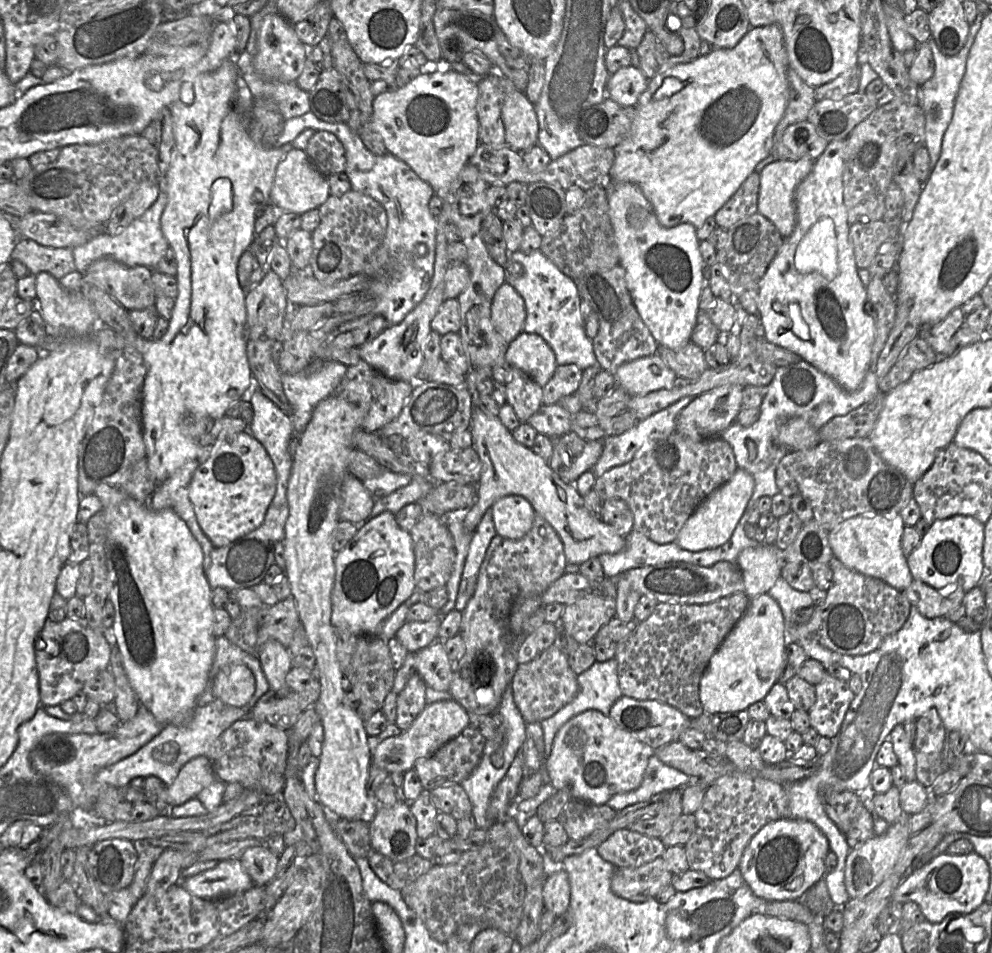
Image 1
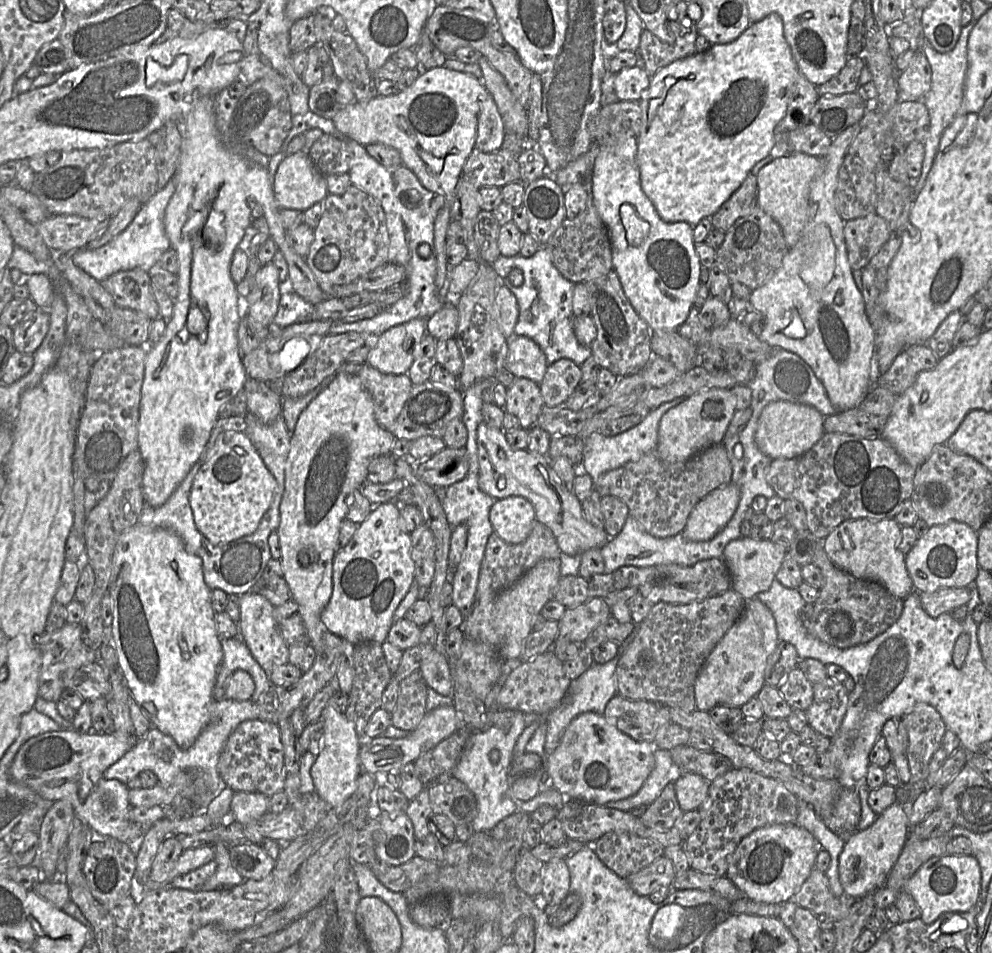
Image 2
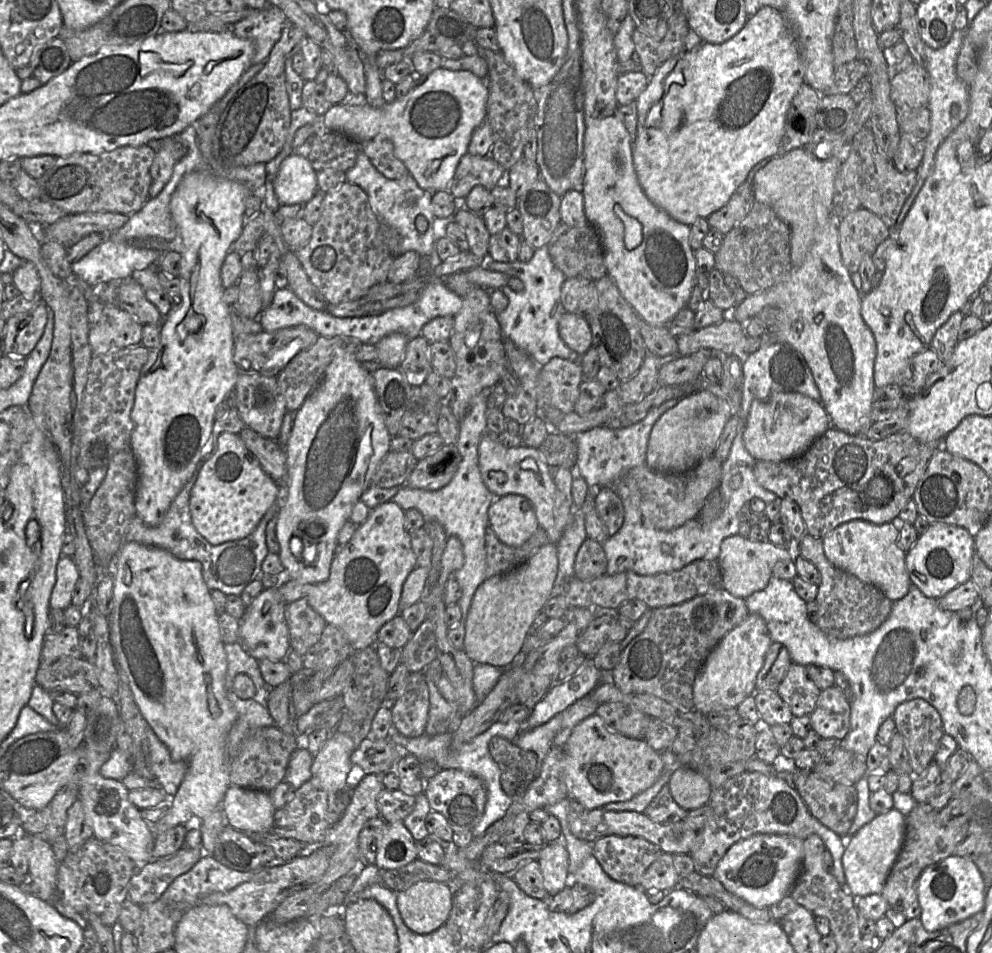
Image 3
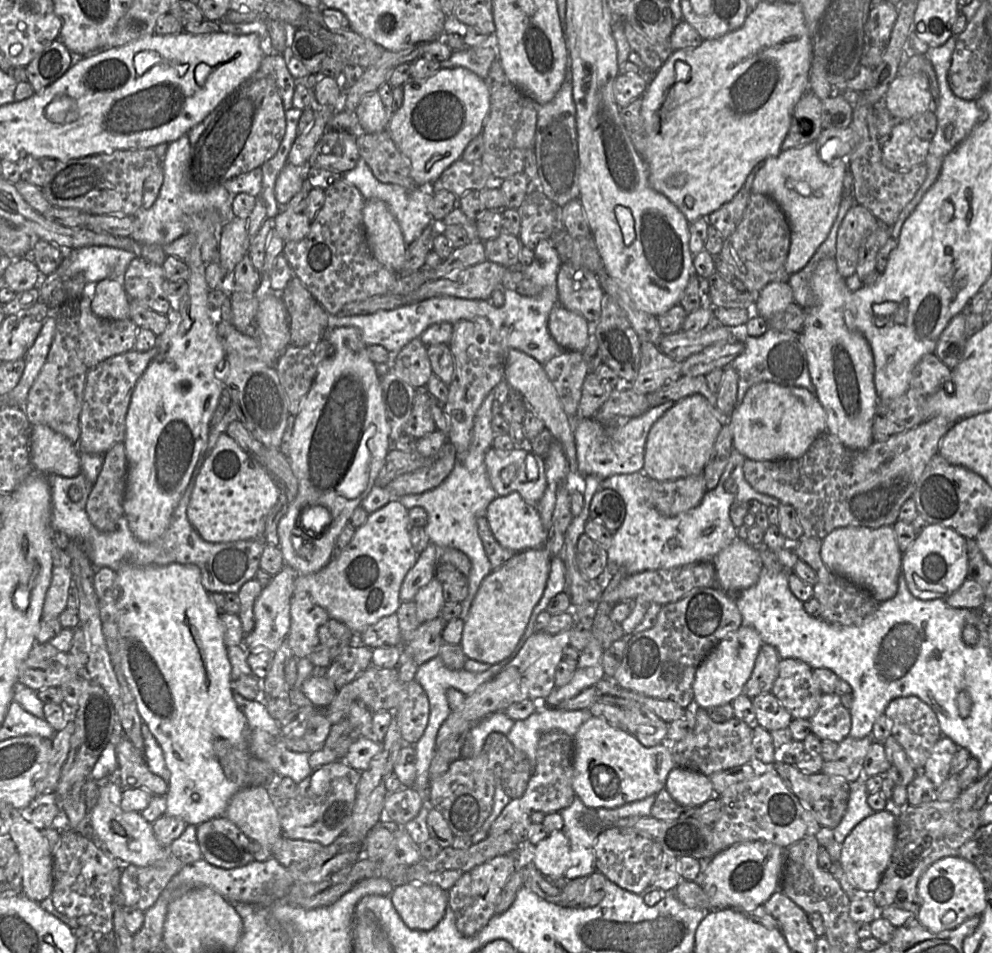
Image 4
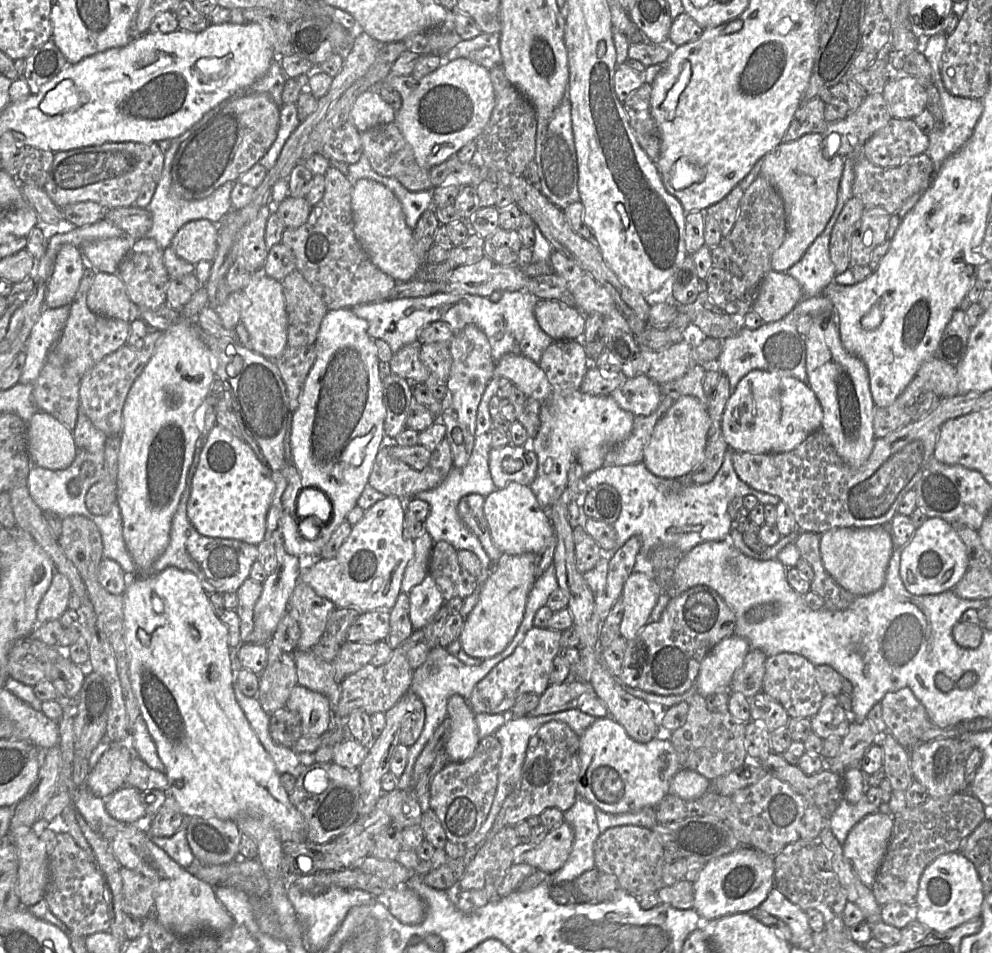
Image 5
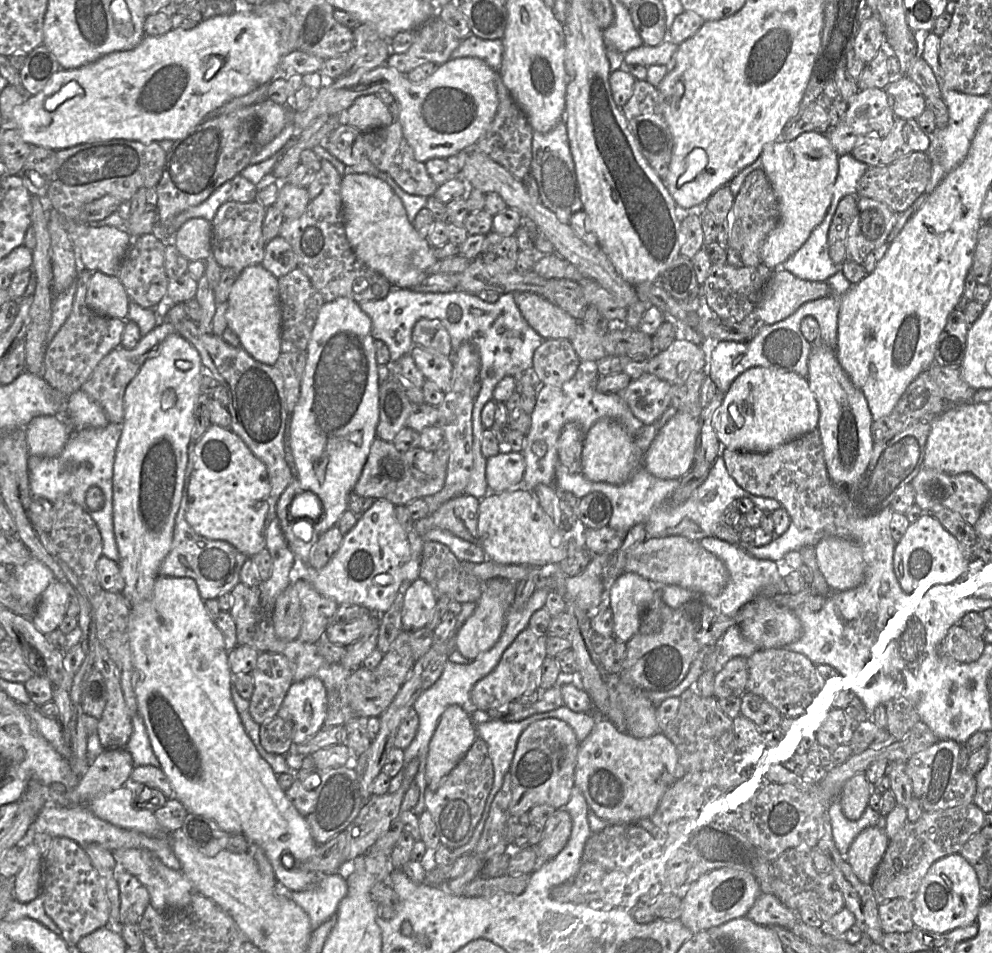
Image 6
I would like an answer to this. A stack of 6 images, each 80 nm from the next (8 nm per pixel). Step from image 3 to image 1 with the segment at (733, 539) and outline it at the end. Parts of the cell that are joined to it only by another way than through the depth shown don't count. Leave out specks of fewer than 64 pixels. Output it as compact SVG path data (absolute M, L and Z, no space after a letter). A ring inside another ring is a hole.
M761 543L744 549L736 564L743 575L744 593L752 599L768 593L774 586L784 565L784 551L775 545Z

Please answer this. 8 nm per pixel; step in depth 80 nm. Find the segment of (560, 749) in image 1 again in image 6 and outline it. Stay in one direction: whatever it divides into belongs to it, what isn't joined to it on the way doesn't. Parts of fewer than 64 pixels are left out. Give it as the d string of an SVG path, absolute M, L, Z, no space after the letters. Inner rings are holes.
M599 717L596 725L580 743L577 763L575 768L575 785L583 793L590 811L596 814L597 817L607 821L610 825L624 825L624 824L637 824L637 821L644 818L651 818L656 811L664 793L674 784L677 779L682 778L685 774L682 766L679 764L678 752L675 745L662 733L657 733L647 738L635 738L624 730L619 730L610 720L605 717Z

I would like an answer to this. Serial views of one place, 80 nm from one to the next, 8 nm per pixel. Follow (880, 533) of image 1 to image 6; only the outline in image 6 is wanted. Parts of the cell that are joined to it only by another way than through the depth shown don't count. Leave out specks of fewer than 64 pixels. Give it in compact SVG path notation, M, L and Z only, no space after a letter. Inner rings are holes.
M826 536L815 545L819 570L833 591L859 586L865 577L861 549L847 539Z

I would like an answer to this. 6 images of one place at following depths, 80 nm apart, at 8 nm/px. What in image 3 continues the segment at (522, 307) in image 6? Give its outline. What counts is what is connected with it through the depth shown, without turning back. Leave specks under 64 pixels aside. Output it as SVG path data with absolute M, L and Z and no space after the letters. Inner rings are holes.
M564 312L559 319L558 331L563 342L580 355L592 346L591 326L581 315Z

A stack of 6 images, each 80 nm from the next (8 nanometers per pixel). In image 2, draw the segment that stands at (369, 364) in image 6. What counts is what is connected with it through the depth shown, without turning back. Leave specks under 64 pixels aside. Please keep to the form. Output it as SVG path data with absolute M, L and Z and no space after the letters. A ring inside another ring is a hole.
M337 372L321 392L300 414L290 439L290 451L285 467L285 492L280 504L280 524L277 529L281 547L280 562L291 598L298 604L307 631L309 644L317 652L322 636L329 632L321 620L333 590L333 560L342 522L347 519L350 496L367 482L372 459L388 455L396 437L380 426L375 417L375 405L369 392L356 374Z

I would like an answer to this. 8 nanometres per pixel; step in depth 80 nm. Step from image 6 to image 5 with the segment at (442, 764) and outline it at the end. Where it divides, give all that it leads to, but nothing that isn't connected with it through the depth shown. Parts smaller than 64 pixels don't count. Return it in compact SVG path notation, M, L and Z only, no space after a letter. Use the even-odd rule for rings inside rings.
M453 694L447 704L449 734L445 744L448 763L470 759L479 744L477 726L468 702L459 694Z

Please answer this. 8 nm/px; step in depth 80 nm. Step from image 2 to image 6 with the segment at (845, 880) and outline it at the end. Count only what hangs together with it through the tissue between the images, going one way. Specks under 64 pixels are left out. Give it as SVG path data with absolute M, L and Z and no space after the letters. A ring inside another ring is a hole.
M871 826L861 831L850 844L845 857L863 883L872 883L889 841L882 827Z

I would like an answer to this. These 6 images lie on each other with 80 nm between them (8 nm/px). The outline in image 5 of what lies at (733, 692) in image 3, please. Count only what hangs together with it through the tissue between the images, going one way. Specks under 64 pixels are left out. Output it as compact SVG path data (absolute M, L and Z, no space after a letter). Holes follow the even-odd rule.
M735 634L716 644L701 662L696 679L697 692L706 697L720 690L729 690L734 673L743 665L744 659L750 650L751 647L748 641Z

